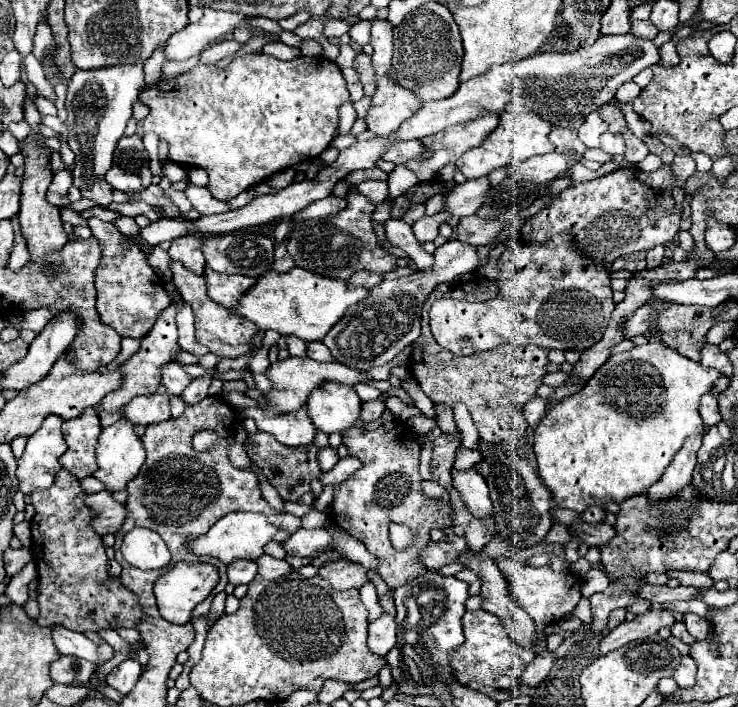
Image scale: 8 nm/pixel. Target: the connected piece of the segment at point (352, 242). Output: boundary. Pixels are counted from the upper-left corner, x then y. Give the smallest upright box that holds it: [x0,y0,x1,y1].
[287,188,395,280]

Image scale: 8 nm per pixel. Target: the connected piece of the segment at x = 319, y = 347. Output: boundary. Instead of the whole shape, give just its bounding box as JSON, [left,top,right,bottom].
[307,342,335,362]

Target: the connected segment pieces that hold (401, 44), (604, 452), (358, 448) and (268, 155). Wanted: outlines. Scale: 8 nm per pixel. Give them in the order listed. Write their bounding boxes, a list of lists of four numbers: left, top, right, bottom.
[[393,4,463,100],[533,340,719,526],[331,422,451,590],[139,54,349,200]]

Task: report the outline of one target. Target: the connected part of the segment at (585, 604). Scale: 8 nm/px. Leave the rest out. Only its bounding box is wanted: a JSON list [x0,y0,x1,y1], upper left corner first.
[573,597,592,623]

